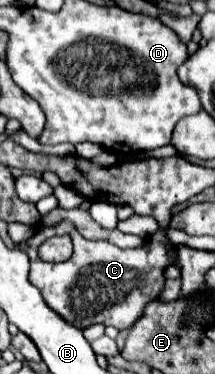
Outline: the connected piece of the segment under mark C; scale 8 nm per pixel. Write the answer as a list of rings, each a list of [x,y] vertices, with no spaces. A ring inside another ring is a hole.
[[[60,221],[58,225],[38,227],[26,243],[22,241],[16,247],[30,257],[30,281],[40,289],[48,307],[52,307],[52,311],[56,311],[62,319],[68,319],[68,323],[80,329],[102,323],[122,331],[134,325],[146,303],[160,295],[164,287],[162,271],[172,265],[172,259],[168,259],[166,253],[168,239],[162,233],[156,233],[148,241],[150,245],[140,249],[120,249],[108,241],[84,239],[72,223]],[[56,235],[70,235],[74,253],[64,263],[46,263],[38,257],[38,247]]]

